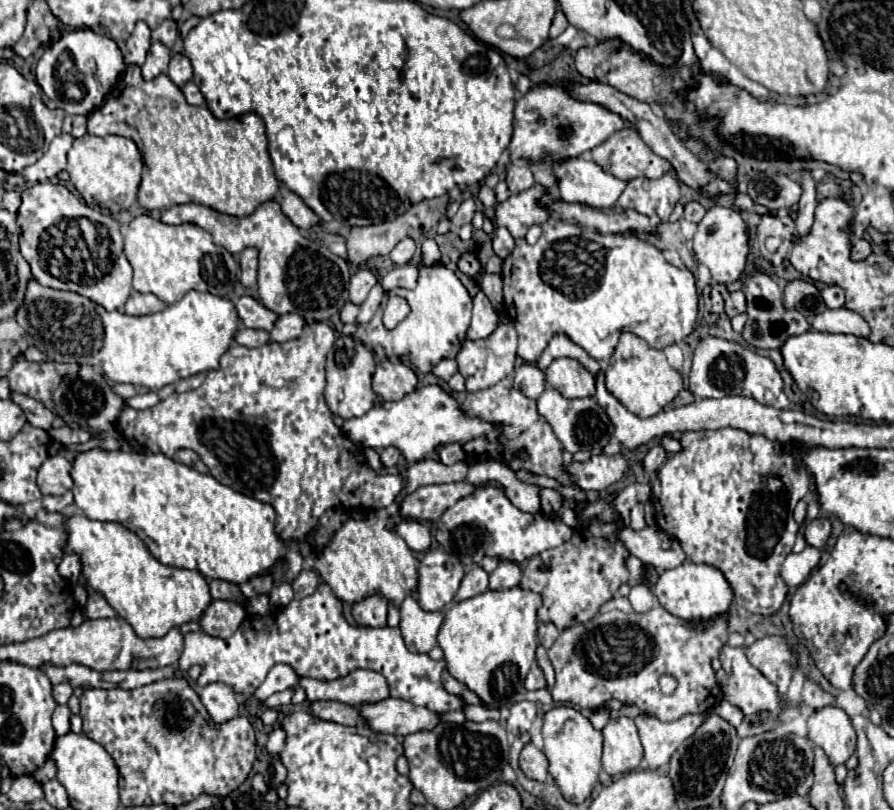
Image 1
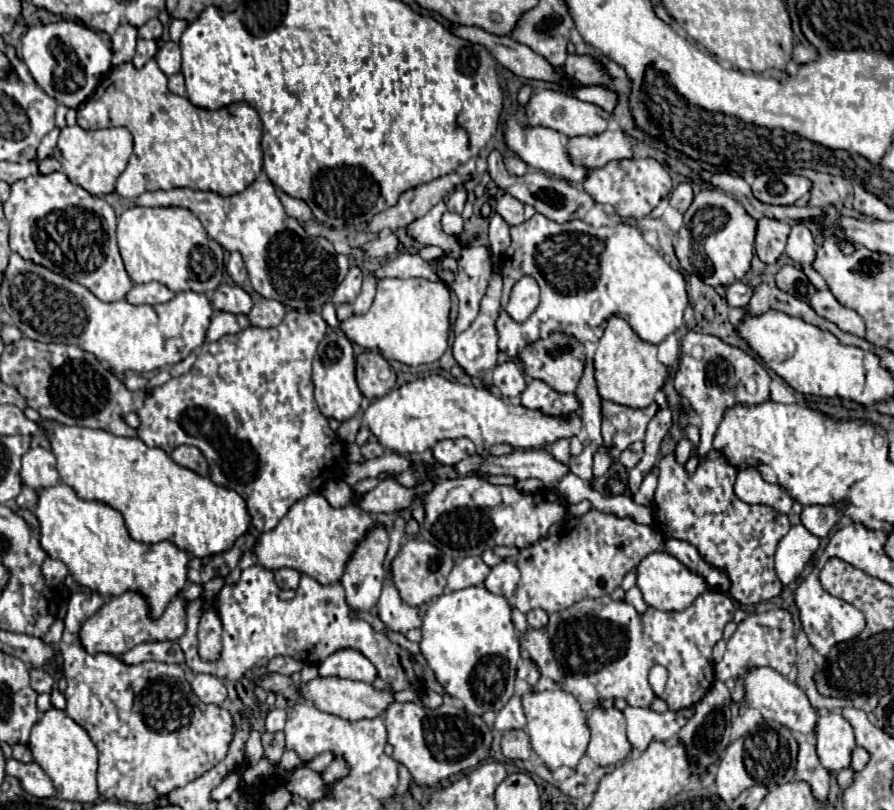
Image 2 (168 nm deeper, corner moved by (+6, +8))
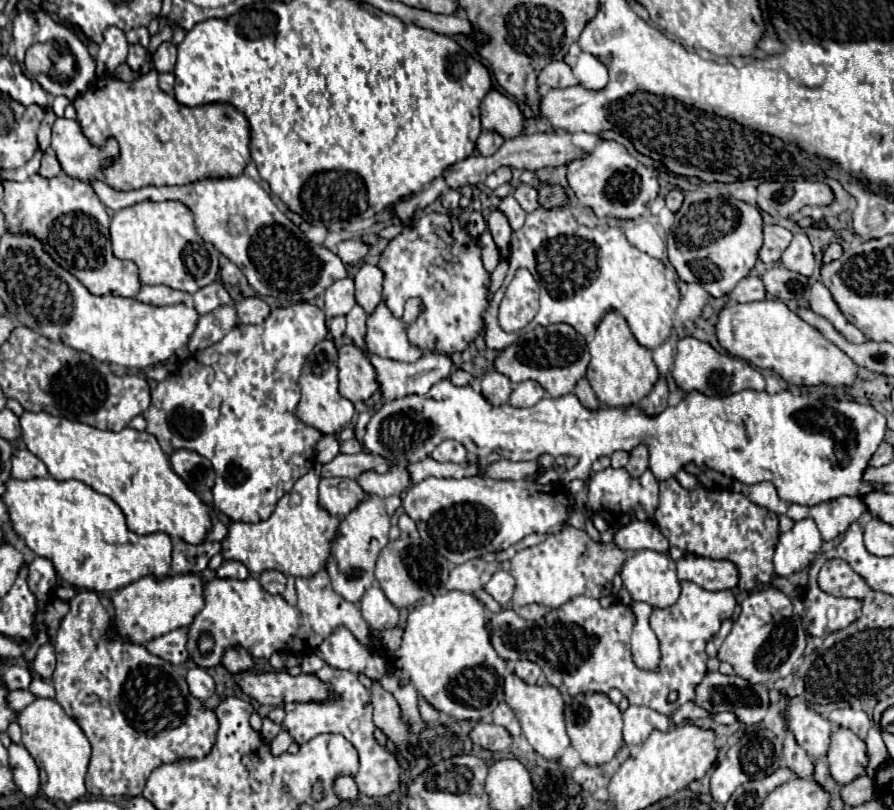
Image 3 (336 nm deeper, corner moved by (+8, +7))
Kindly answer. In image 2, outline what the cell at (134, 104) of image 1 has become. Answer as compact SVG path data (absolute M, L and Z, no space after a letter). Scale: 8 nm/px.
M155 59L143 69L135 69L131 63L111 69L109 77L79 105L77 125L83 129L125 125L131 131L135 155L115 185L115 191L125 199L133 199L143 191L175 187L233 195L251 185L263 169L257 111L247 103L231 103L215 111L191 105L187 97L169 93L167 77Z

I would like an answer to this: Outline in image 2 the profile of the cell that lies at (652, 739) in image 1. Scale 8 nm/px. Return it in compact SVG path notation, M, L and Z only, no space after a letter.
M625 707L623 713L627 719L629 743L639 751L645 751L653 739L671 741L687 723L687 719L679 717L675 711L657 713L643 707Z

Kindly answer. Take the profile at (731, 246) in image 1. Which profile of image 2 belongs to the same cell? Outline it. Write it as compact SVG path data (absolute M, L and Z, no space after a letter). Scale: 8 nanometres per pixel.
M703 189L695 195L691 207L685 211L683 227L679 229L675 241L675 255L679 265L689 275L701 277L711 287L727 287L739 281L751 269L755 229L757 221L737 199L729 197L725 191Z

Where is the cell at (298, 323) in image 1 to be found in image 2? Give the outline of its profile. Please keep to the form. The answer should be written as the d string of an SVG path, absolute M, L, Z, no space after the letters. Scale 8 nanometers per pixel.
M259 299L253 303L251 311L247 313L247 319L255 327L279 325L283 317L285 317L285 307L275 299Z

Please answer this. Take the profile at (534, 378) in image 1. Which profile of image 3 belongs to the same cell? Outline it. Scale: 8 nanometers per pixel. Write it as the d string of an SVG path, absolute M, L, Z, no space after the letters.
M489 370L485 372L483 380L481 380L481 394L493 404L493 406L501 406L509 400L511 396L511 382L507 376L499 374L497 370Z

